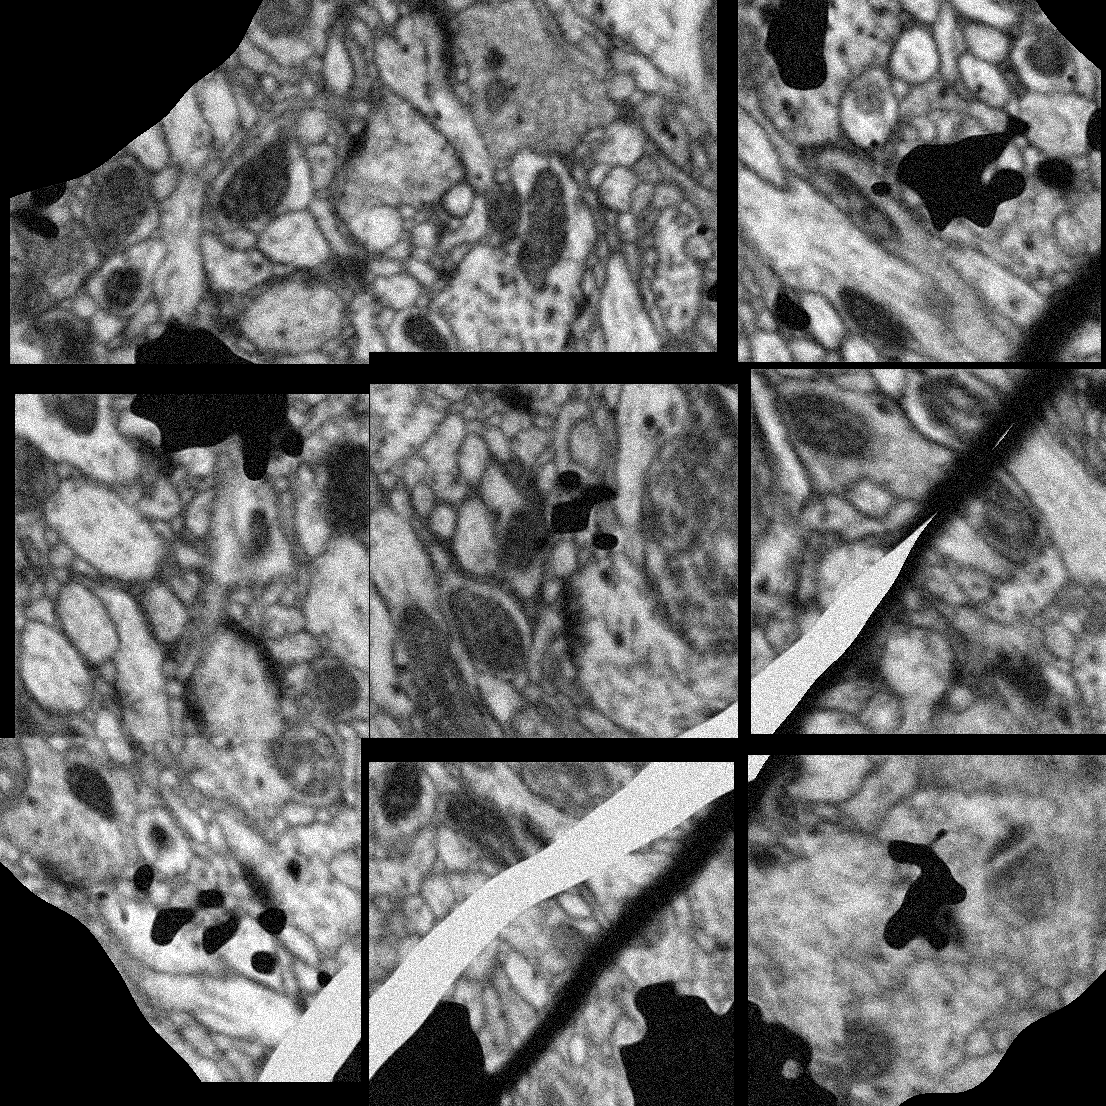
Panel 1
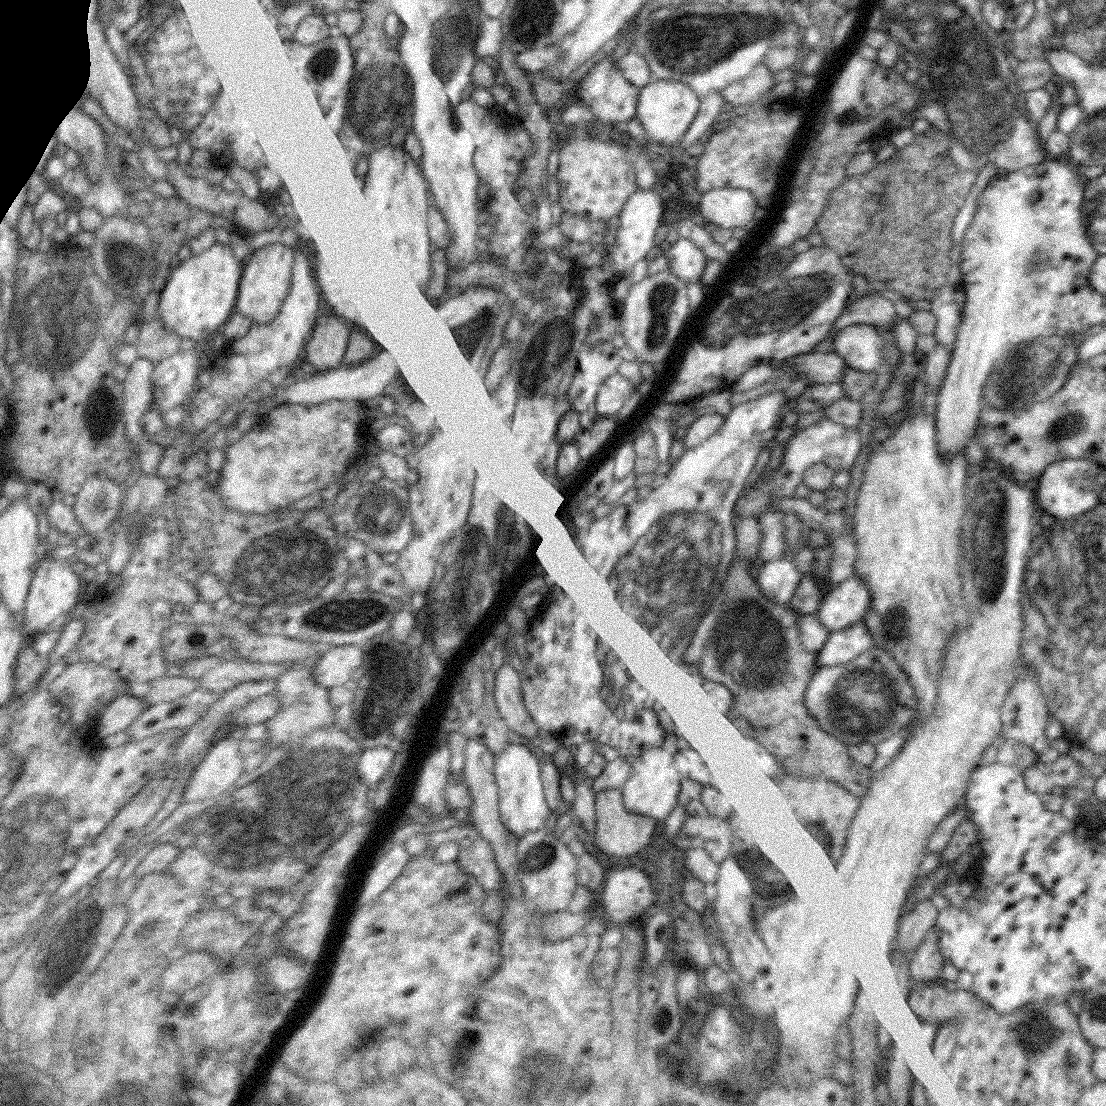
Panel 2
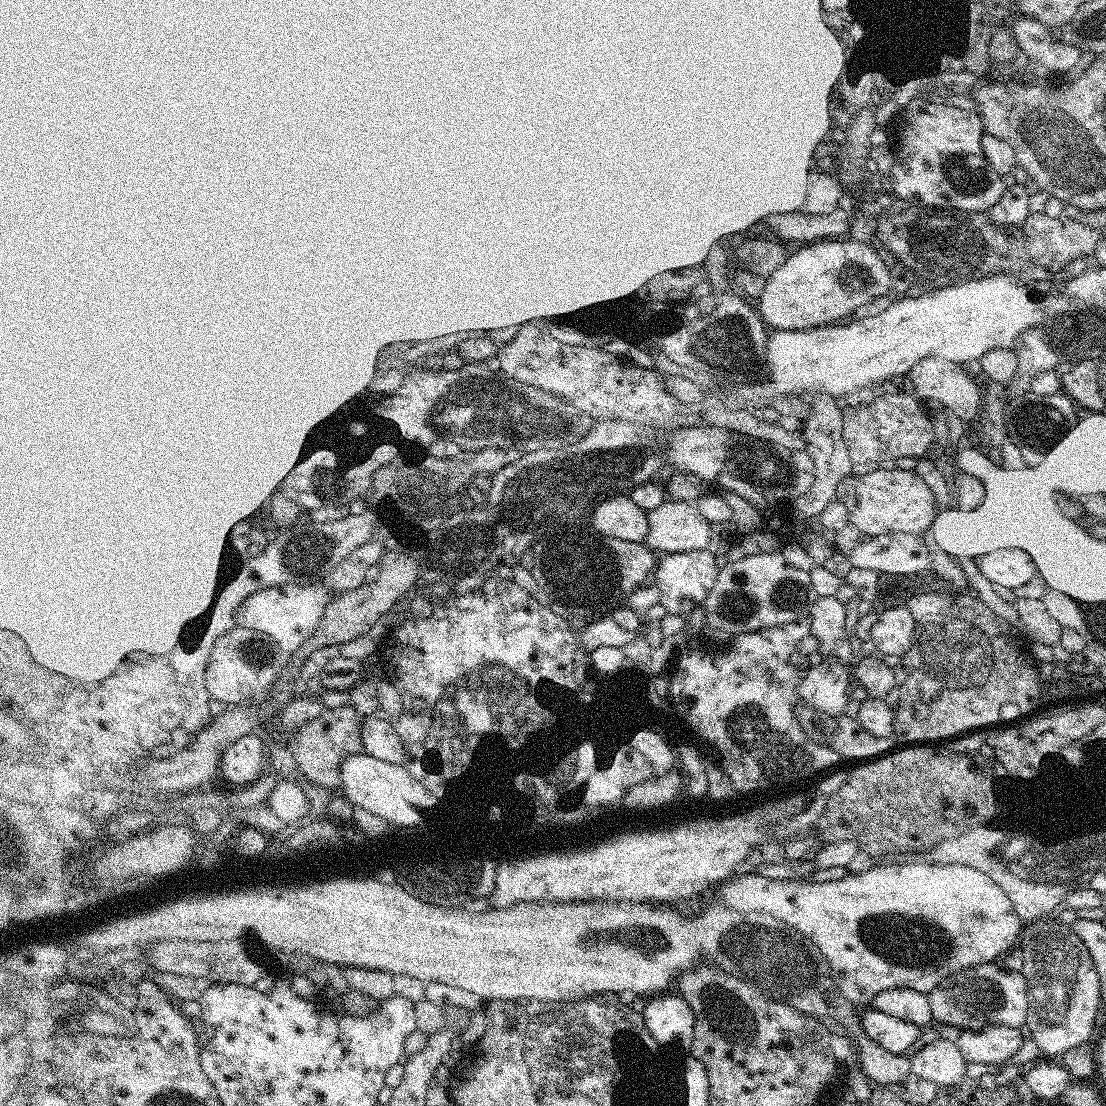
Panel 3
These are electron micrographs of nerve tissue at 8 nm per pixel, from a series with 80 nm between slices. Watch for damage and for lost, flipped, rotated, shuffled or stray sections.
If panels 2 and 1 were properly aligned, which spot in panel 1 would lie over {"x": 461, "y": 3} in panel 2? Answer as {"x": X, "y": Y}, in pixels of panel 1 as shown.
{"x": 55, "y": 333}

